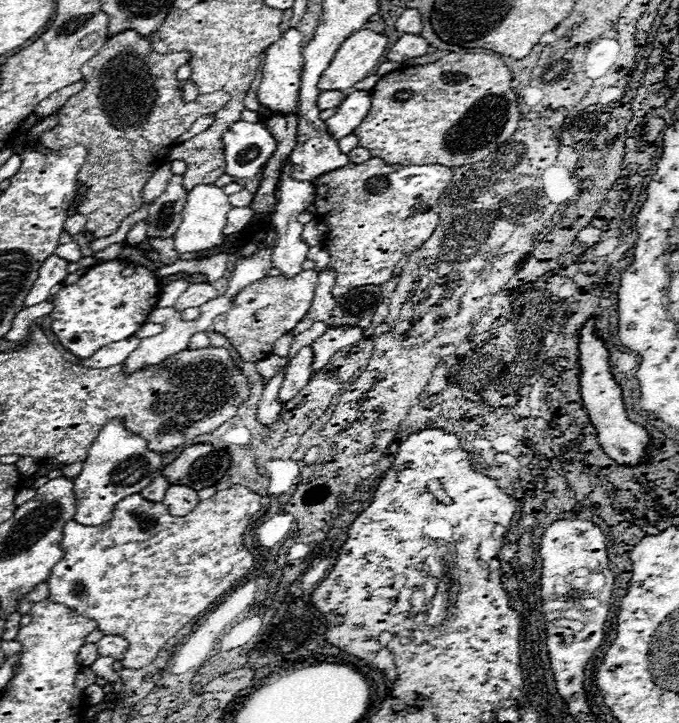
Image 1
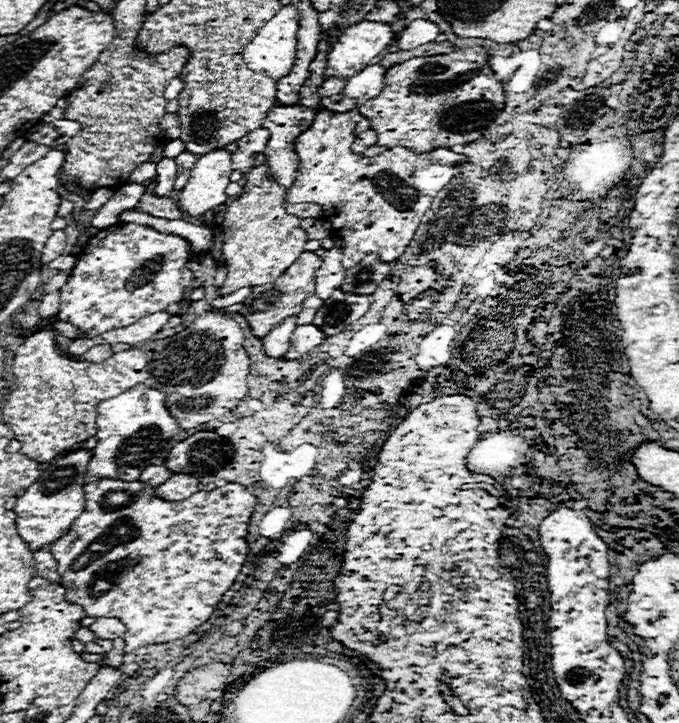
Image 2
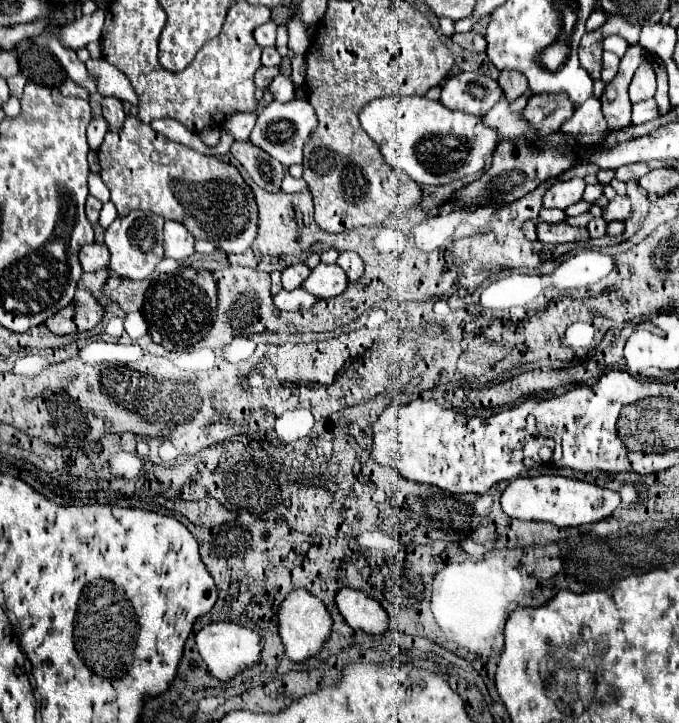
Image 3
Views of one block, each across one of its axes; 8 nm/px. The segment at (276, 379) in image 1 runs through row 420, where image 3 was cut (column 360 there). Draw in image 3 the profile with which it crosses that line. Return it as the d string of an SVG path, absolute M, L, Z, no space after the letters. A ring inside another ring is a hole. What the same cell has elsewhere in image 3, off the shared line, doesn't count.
M340 252L336 264L346 272L346 276L348 276L350 282L358 280L362 276L362 272L364 272L364 262L354 252Z

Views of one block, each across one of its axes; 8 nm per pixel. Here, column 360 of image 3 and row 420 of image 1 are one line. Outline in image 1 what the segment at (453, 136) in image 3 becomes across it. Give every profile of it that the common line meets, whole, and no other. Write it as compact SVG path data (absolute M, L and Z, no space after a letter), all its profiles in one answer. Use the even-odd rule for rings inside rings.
M122 418L110 420L88 450L88 458L84 460L82 472L74 478L74 496L76 496L76 516L74 520L86 526L98 526L112 518L112 506L126 498L128 494L140 492L156 474L162 470L162 456L158 452L148 450L148 442L130 432L124 426Z

